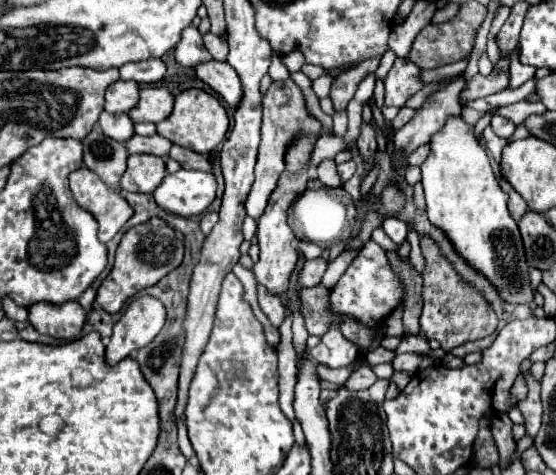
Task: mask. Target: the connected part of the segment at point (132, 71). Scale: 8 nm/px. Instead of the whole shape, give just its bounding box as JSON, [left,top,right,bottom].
[120,59,166,85]

